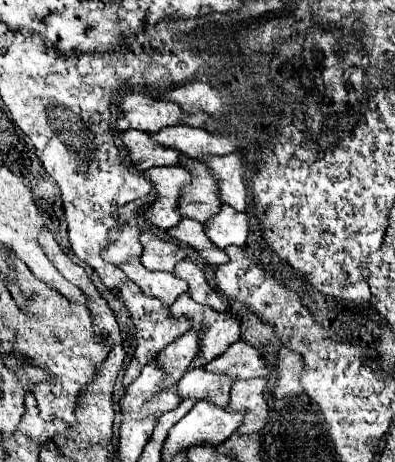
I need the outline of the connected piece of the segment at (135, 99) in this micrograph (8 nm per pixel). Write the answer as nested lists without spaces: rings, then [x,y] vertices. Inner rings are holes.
[[[127,93],[119,109],[121,117],[115,121],[119,131],[139,129],[145,133],[157,133],[163,127],[179,125],[187,117],[177,103],[145,97],[141,93]]]

